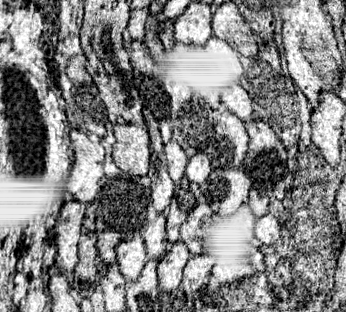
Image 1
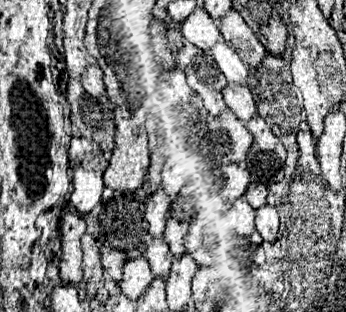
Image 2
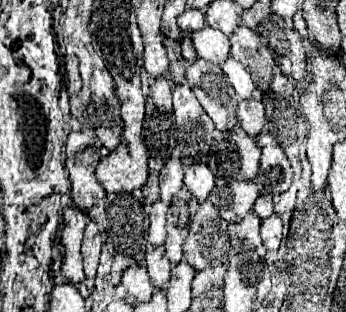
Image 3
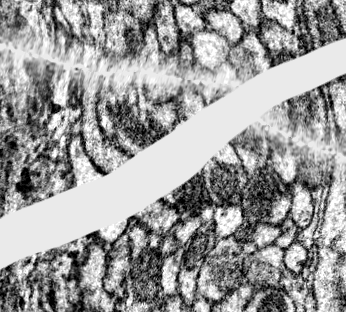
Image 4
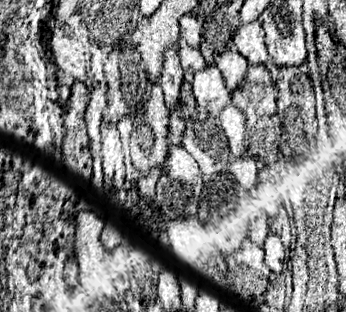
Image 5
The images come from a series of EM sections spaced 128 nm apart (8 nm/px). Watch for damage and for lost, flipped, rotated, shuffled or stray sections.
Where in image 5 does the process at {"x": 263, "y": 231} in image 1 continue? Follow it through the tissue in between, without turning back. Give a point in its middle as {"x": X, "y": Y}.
{"x": 275, "y": 253}

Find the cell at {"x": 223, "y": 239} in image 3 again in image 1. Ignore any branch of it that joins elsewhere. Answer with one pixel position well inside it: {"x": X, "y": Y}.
{"x": 203, "y": 232}

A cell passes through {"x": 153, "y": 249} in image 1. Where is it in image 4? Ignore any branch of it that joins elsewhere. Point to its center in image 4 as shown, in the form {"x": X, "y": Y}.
{"x": 177, "y": 310}

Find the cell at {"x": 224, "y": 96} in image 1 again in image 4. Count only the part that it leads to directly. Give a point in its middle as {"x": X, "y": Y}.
{"x": 285, "y": 162}

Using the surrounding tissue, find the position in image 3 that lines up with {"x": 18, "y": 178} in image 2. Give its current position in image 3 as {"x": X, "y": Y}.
{"x": 15, "y": 171}

